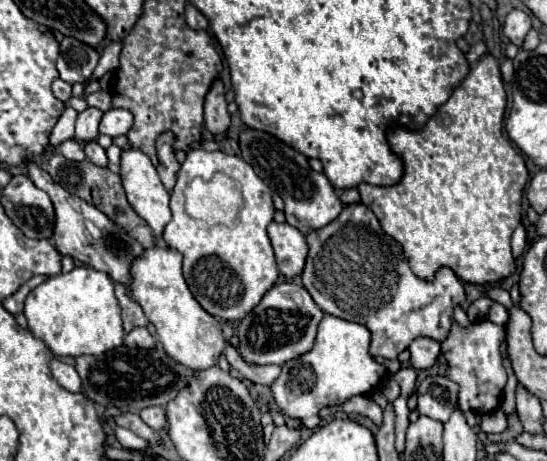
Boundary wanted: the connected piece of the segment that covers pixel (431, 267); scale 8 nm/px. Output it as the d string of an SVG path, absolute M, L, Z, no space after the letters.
M485 54L473 68L471 72L467 74L467 78L455 88L455 92L451 94L451 98L439 106L439 110L429 118L429 122L425 124L423 130L417 130L417 132L409 132L409 130L403 130L403 128L395 128L395 130L389 130L387 132L387 138L389 138L389 144L391 144L391 150L397 152L403 162L405 162L405 174L401 178L399 184L395 186L387 186L387 188L381 188L381 186L371 186L371 184L361 184L359 186L359 192L361 192L361 202L365 206L369 206L373 210L373 214L379 218L381 222L381 228L391 236L395 238L401 246L403 246L403 254L405 258L409 260L409 266L413 270L415 276L419 276L421 280L433 280L435 278L435 272L443 266L451 268L461 280L469 282L469 284L477 284L477 286L485 286L485 284L493 284L493 282L499 282L507 276L511 276L515 272L515 262L513 262L513 256L511 256L511 234L513 234L513 226L519 224L521 220L521 198L523 198L523 188L527 184L527 168L525 168L525 160L523 156L513 148L513 144L503 136L503 116L505 116L505 106L507 106L507 94L505 94L505 88L503 88L503 80L501 80L501 72L499 72L499 66L495 62L495 58L491 54Z

